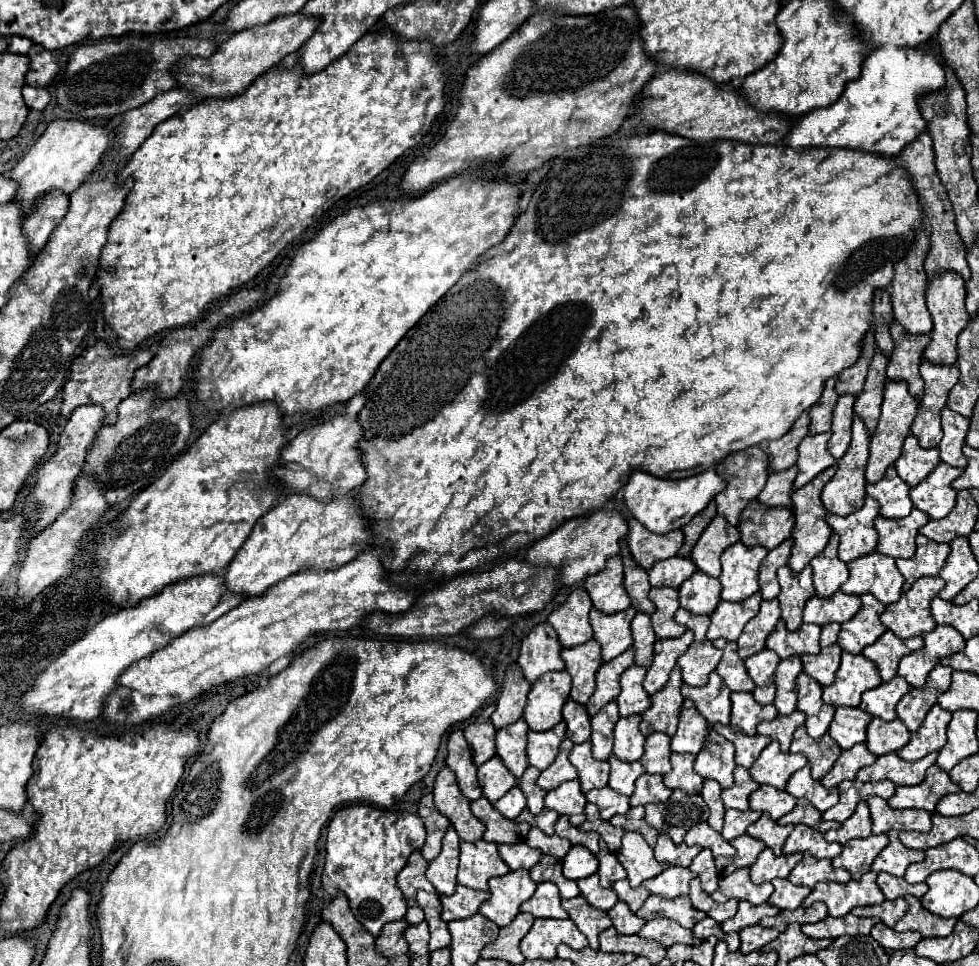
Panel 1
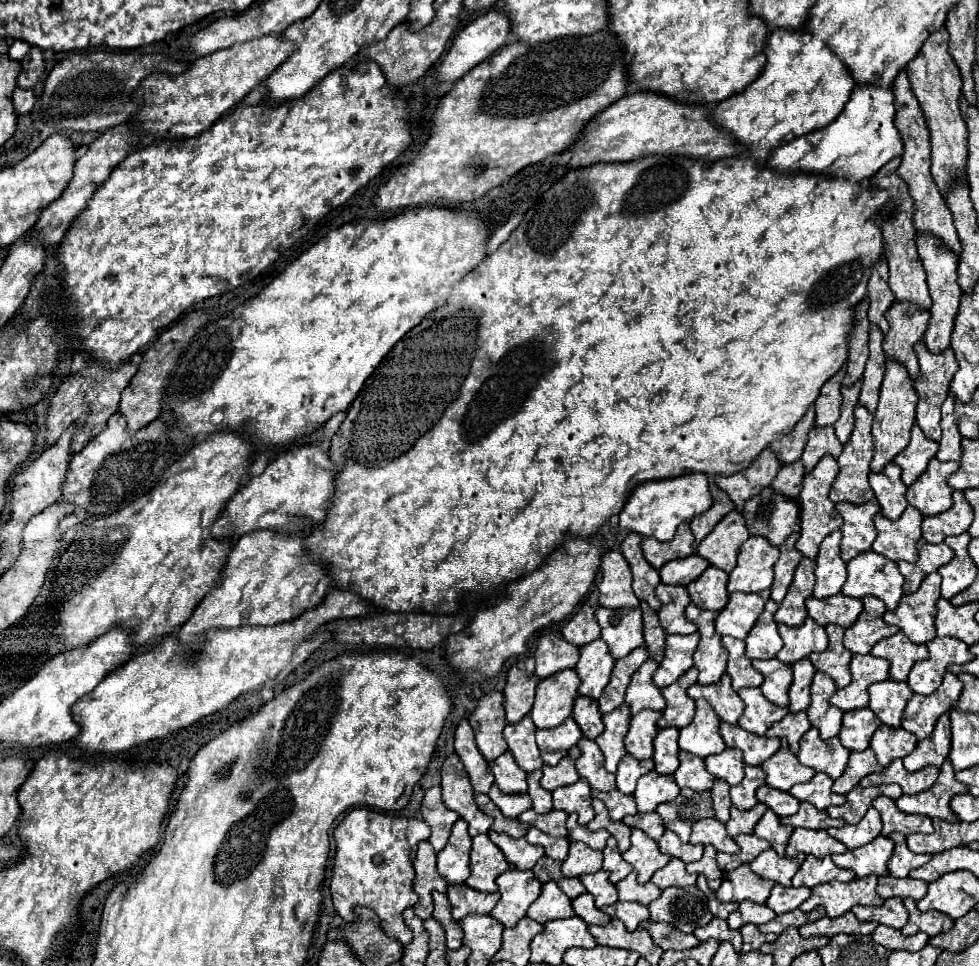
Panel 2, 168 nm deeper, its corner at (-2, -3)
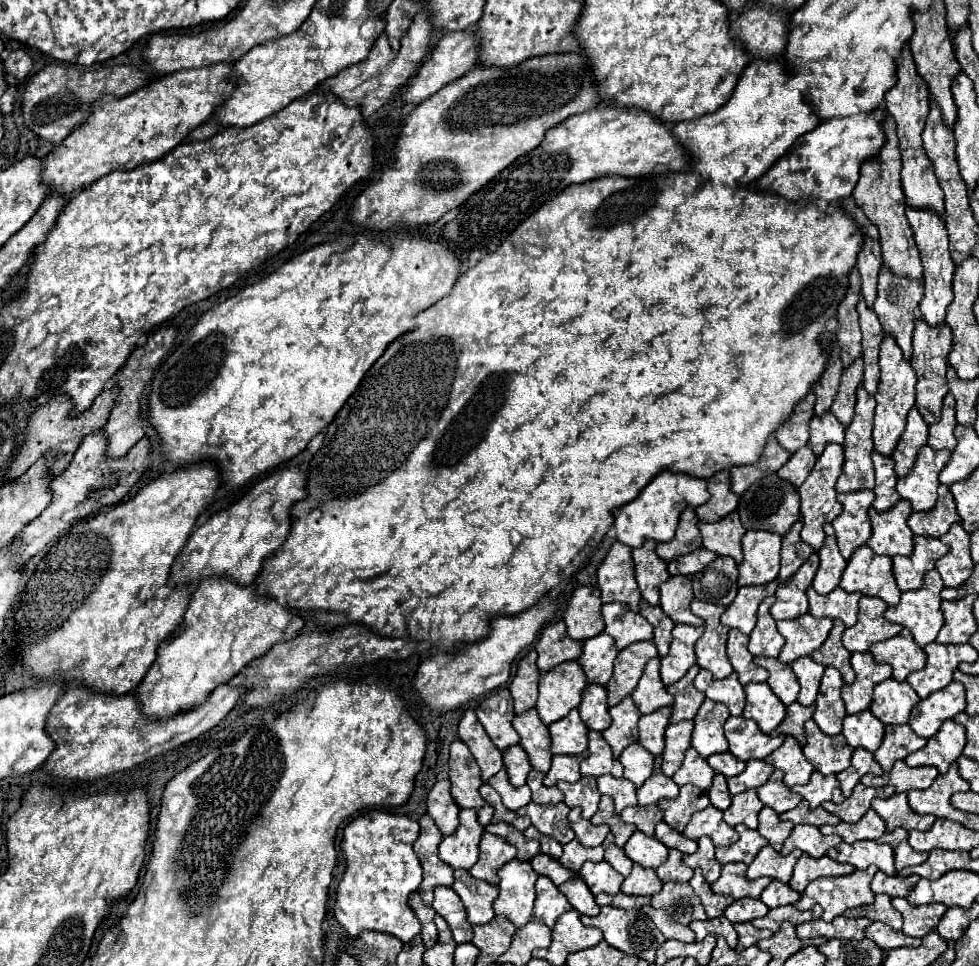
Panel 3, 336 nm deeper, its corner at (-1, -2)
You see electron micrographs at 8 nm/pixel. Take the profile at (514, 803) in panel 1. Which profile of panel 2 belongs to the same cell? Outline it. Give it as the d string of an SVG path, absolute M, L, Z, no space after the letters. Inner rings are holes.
M492 784L488 796L502 810L502 814L508 816L508 818L516 818L524 810L532 808L532 802L530 802L528 794L504 794L496 784Z

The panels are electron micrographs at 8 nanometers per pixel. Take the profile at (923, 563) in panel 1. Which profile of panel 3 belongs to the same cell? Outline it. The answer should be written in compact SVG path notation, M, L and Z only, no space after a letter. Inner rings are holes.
M915 537L915 549L911 557L893 557L893 573L901 591L919 589L927 571L935 567L935 561L949 551L945 543L933 537Z

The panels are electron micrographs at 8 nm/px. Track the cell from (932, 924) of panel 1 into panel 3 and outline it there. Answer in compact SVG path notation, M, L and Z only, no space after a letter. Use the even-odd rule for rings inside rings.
M901 897L893 899L893 907L903 915L901 931L911 937L925 937L929 931L933 931L939 925L943 913L947 911L943 903L913 907L907 899L901 899Z

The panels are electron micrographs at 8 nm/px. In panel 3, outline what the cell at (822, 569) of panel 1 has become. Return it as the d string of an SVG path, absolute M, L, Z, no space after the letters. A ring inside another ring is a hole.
M827 523L827 527L825 527L825 543L819 549L819 559L821 559L821 563L819 563L817 575L813 579L813 589L819 595L823 595L823 593L833 591L839 585L841 573L847 565L847 561L841 557L839 549L837 549L837 539L835 539L835 531L833 531L831 523Z

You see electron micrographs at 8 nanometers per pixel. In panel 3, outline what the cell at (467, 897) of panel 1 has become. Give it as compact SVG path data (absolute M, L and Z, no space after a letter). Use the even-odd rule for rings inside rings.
M457 869L455 873L455 883L453 883L453 891L461 897L465 913L467 913L467 921L471 925L483 925L489 923L493 919L493 899L499 895L497 887L475 879L469 875L469 871L465 869Z

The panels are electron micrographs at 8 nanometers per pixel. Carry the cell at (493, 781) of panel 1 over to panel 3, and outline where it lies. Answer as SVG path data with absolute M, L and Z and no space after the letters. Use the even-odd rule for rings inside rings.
M513 745L513 747L507 747L503 751L503 763L505 763L505 771L509 775L509 781L519 787L519 785L525 785L525 779L527 779L527 773L531 771L531 763L527 759L527 753L523 751L523 747L519 745Z

